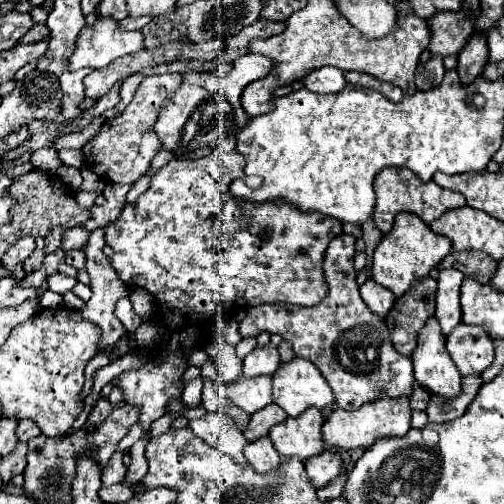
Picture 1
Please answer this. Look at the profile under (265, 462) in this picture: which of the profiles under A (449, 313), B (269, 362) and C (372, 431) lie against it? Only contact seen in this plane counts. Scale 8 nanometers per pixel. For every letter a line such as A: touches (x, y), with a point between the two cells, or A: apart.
A: apart
B: apart
C: apart

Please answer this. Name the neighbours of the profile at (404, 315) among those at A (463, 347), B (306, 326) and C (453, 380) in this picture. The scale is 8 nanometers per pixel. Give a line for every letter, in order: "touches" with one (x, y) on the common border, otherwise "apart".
A: apart
B: touches (392, 342)
C: touches (418, 334)

